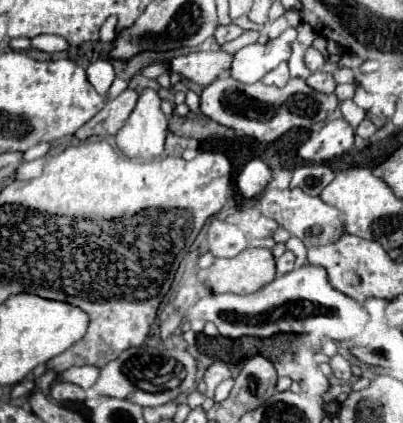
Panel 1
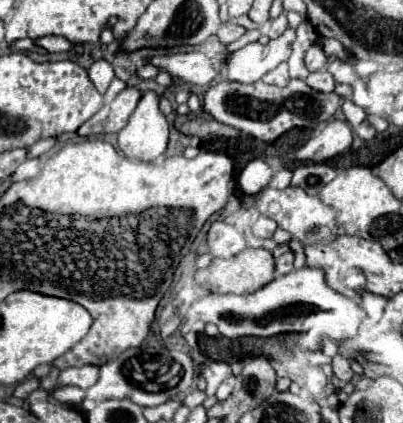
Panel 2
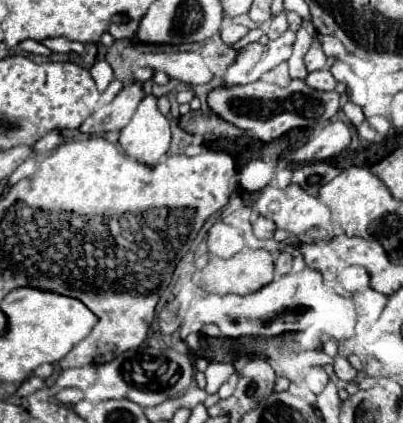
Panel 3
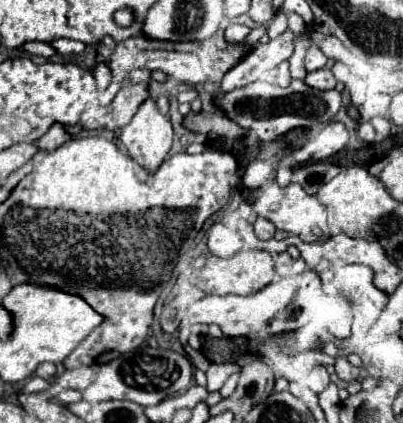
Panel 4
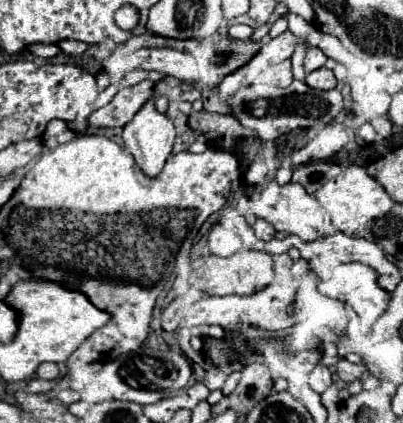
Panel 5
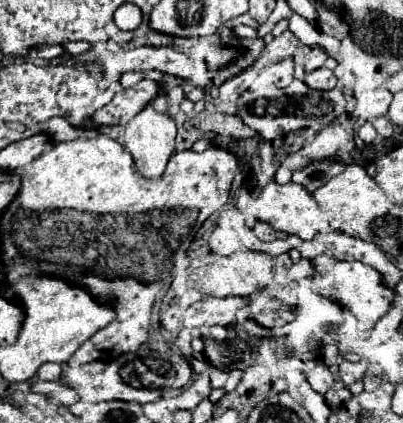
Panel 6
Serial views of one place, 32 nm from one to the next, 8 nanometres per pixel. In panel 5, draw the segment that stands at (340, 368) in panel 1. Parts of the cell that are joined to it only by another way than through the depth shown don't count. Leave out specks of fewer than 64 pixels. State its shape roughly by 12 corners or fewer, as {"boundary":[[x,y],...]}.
{"boundary":[[340,358],[336,370],[350,384],[364,374],[364,364],[350,364]]}

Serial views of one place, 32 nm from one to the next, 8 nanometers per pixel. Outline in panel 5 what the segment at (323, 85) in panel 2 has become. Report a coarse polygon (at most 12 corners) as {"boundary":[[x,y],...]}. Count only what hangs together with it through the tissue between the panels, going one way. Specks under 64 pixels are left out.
{"boundary":[[318,68],[306,74],[306,84],[318,90],[336,88],[332,70]]}

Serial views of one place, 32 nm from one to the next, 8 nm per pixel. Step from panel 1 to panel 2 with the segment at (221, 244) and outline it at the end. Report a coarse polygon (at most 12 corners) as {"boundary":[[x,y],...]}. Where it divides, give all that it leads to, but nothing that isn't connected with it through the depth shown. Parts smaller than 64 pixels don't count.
{"boundary":[[216,220],[208,230],[212,256],[232,258],[246,248],[234,226]]}

